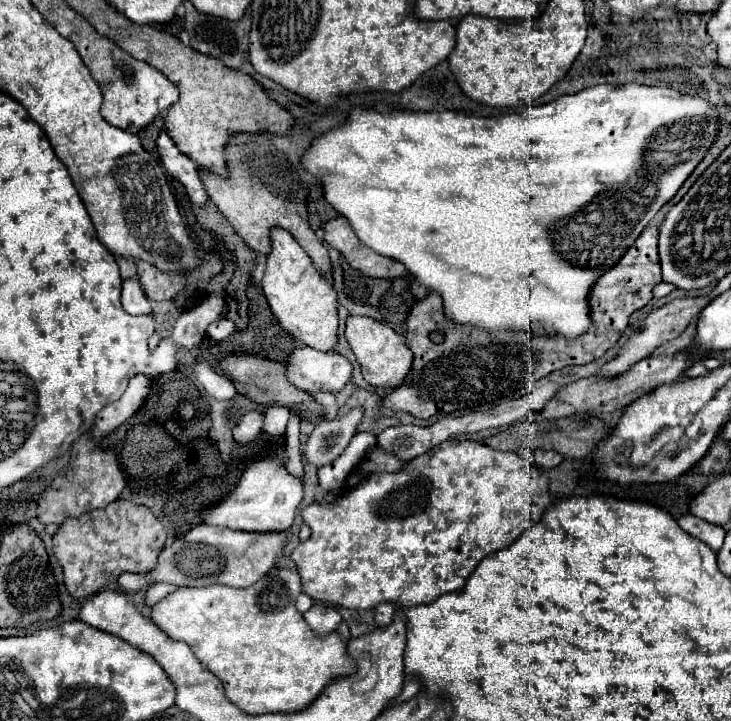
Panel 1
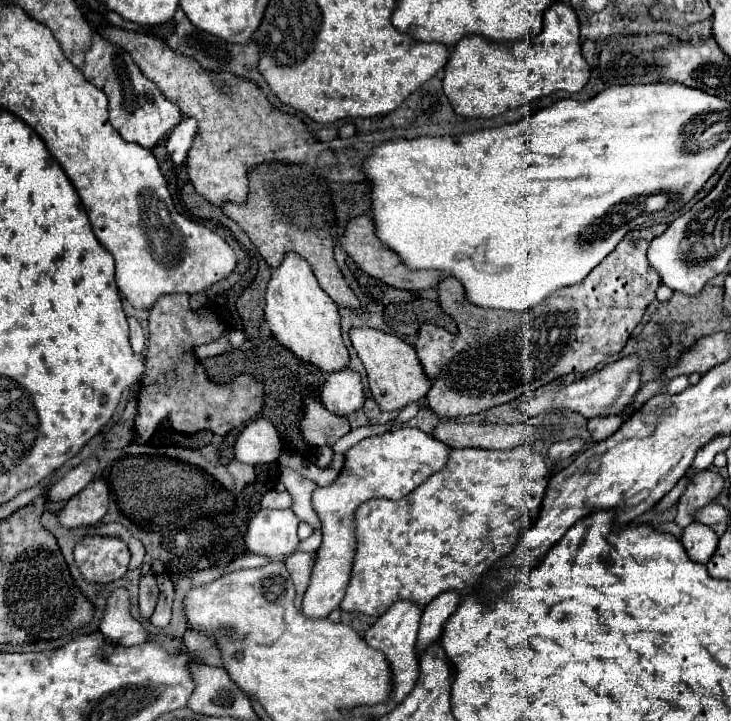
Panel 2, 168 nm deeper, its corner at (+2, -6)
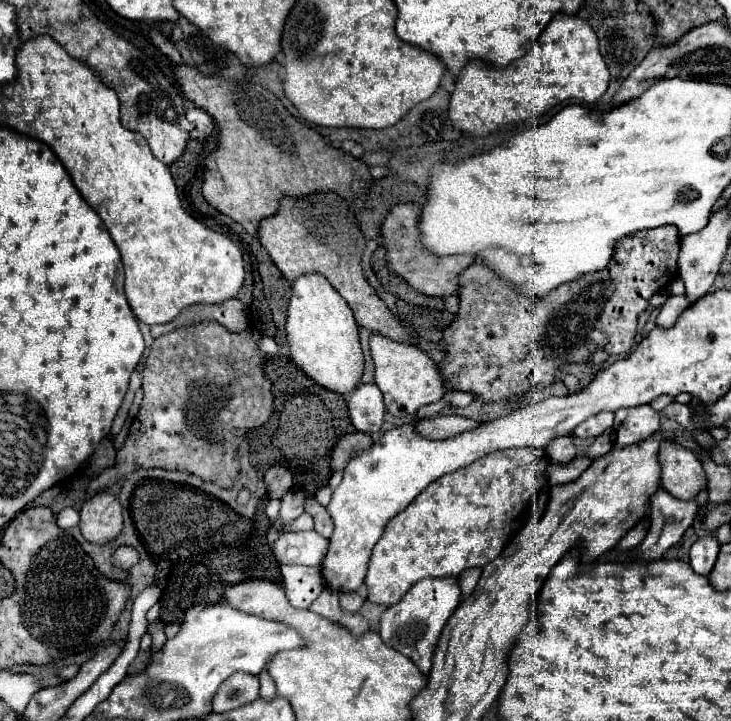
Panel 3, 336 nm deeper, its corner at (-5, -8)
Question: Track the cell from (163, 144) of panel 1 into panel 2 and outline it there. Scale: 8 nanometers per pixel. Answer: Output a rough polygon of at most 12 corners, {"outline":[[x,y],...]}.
{"outline":[[184,118],[170,134],[166,150],[182,164],[198,130],[194,118]]}

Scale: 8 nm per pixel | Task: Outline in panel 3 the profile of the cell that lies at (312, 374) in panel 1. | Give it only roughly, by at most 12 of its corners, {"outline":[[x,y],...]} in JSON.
{"outline":[[359,384],[347,396],[359,432],[379,432],[385,416],[381,390]]}

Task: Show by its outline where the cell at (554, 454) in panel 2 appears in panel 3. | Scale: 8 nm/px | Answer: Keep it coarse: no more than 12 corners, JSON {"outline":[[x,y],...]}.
{"outline":[[601,412],[575,428],[579,440],[593,440],[613,426],[613,414]]}

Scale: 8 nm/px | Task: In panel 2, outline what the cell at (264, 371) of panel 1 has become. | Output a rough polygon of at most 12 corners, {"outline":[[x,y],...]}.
{"outline":[[306,400],[300,428],[312,446],[332,446],[350,432],[348,418]]}

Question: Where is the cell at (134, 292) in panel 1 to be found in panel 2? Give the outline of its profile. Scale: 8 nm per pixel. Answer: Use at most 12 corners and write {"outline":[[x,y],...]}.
{"outline":[[128,318],[130,322],[130,342],[132,352],[144,352],[144,332],[136,318]]}

